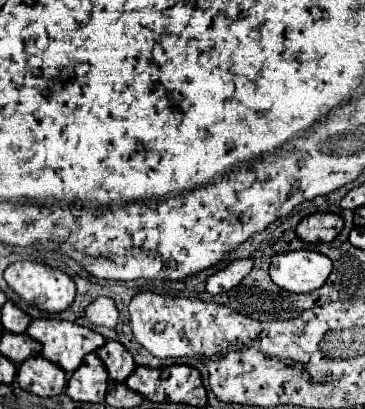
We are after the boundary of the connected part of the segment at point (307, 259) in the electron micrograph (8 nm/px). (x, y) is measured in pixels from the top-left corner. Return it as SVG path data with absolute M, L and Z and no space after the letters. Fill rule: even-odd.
M285 251L271 257L269 275L273 283L291 293L319 289L331 273L331 259L317 251Z

